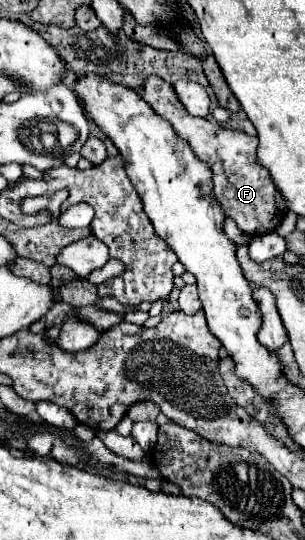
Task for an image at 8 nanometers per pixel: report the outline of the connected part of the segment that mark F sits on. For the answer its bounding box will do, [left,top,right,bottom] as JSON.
[142,77,288,237]

